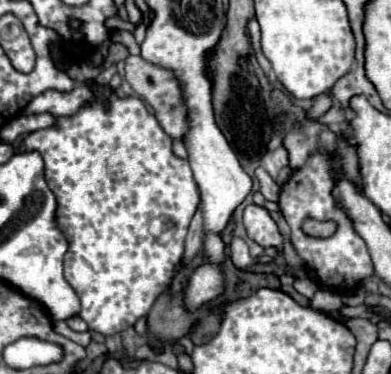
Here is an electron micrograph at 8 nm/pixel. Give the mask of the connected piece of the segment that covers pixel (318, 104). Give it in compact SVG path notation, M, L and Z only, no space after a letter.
M324 92L324 94L320 94L320 96L314 98L312 108L306 112L306 118L308 120L318 120L324 112L330 110L330 106L332 106L332 94L330 92Z

